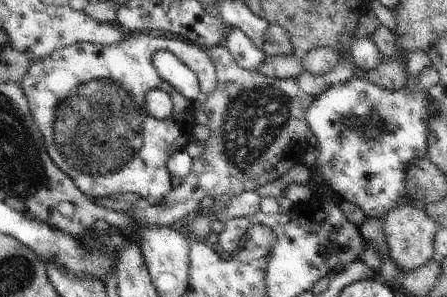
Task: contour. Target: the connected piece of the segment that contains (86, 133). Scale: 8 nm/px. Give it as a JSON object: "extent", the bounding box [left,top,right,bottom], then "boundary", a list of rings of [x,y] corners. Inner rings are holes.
{"extent":[20,33,217,206],"boundary":[[[147,33],[127,34],[126,40],[123,40],[122,44],[118,44],[118,46],[107,47],[100,46],[100,44],[94,44],[92,42],[76,42],[76,44],[62,47],[61,49],[52,52],[52,54],[44,56],[44,58],[38,58],[38,60],[33,61],[28,72],[26,72],[24,78],[20,82],[22,90],[24,90],[24,94],[26,94],[29,109],[32,111],[32,116],[34,116],[34,122],[36,122],[36,126],[40,128],[40,132],[45,140],[45,147],[48,152],[48,156],[50,156],[54,161],[54,164],[56,164],[60,170],[63,170],[72,179],[76,188],[81,190],[82,194],[85,194],[91,199],[99,197],[105,198],[114,194],[136,193],[143,199],[145,205],[154,206],[154,204],[164,202],[164,198],[166,198],[168,194],[170,194],[170,191],[175,187],[175,184],[172,182],[172,174],[170,174],[170,171],[166,168],[166,164],[174,152],[184,150],[188,142],[190,142],[190,139],[194,137],[194,102],[182,96],[182,92],[180,92],[180,90],[174,90],[174,88],[172,88],[170,84],[168,84],[168,82],[166,82],[158,72],[156,72],[156,68],[154,68],[154,64],[152,64],[152,58],[156,52],[162,50],[172,52],[172,54],[174,54],[174,56],[176,56],[184,66],[188,66],[188,68],[190,68],[190,72],[194,72],[194,74],[196,74],[202,95],[212,94],[212,92],[214,92],[214,89],[217,86],[216,67],[212,60],[210,60],[210,56],[208,56],[206,48],[194,43],[190,44],[190,41],[167,38],[166,36],[154,37]],[[152,89],[163,90],[172,99],[173,109],[168,118],[156,120],[156,118],[148,116],[144,98],[146,98],[146,93]]]}

